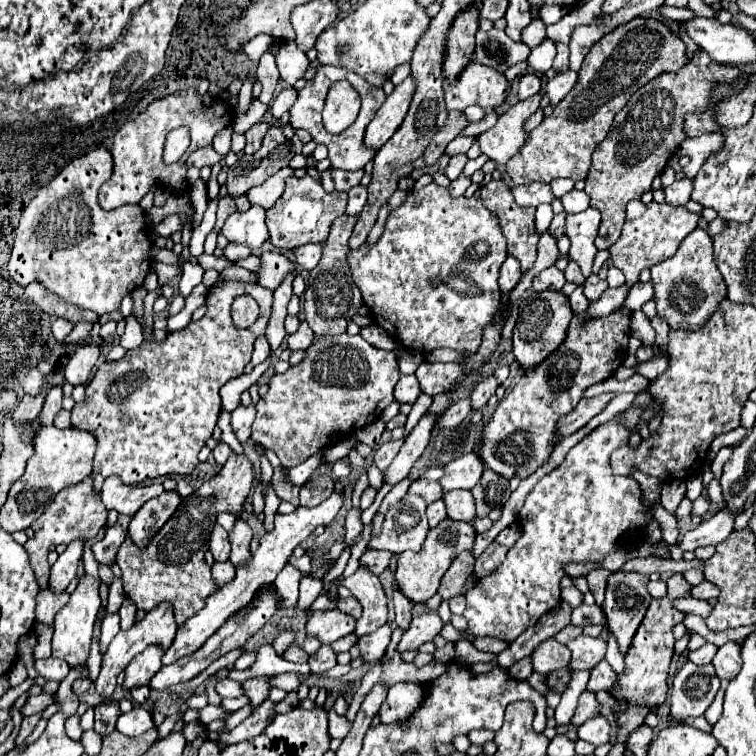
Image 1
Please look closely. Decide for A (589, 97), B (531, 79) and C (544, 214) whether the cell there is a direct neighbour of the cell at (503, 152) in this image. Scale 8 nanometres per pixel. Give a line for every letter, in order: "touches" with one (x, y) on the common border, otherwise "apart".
A: touches (520, 148)
B: touches (529, 96)
C: apart

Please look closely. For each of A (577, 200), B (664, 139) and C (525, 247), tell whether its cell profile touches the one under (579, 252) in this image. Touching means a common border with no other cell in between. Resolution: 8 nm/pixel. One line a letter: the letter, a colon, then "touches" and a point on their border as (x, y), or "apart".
A: touches (578, 212)
B: touches (599, 225)
C: apart

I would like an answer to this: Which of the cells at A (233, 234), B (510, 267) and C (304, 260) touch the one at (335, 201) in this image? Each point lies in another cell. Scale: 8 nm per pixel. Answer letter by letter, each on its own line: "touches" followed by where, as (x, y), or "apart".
A: touches (266, 225)
B: apart
C: touches (307, 243)

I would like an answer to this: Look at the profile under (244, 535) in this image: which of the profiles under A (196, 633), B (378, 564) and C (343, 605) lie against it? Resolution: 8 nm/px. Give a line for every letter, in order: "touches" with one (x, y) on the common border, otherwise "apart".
A: touches (245, 562)
B: apart
C: apart

